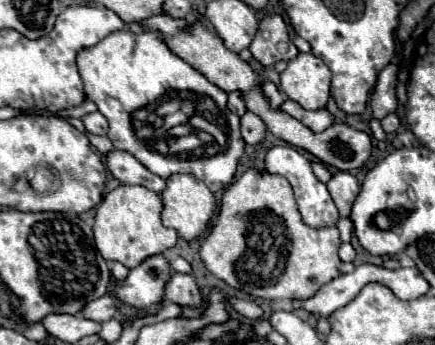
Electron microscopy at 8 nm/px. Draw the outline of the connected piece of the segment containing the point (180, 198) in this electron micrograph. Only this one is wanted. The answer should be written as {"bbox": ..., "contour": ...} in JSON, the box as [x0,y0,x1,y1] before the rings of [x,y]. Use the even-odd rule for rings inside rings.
{"bbox":[161,175,215,241],"contour":[[[171,175],[165,179],[165,189],[161,191],[161,201],[163,201],[163,211],[161,211],[161,223],[165,227],[171,227],[179,233],[179,237],[191,241],[197,235],[201,235],[207,229],[209,219],[215,213],[215,197],[213,193],[207,189],[207,185],[203,185],[203,181],[191,177],[191,175]]]}

